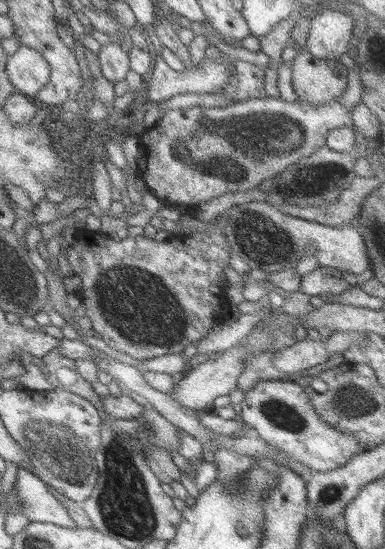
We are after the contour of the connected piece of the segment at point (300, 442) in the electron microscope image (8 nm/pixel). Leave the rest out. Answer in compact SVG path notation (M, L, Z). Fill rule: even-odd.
M258 380L245 392L241 407L238 415L241 422L246 422L268 444L317 473L336 470L361 453L358 439L324 421L314 410L314 405L310 404L308 393L296 381Z

